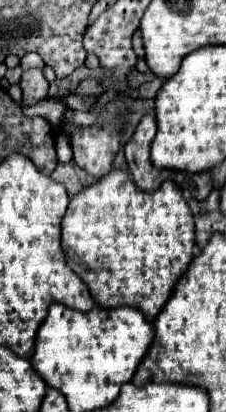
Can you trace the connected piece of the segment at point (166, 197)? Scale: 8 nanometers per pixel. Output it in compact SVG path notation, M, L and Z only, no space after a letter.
M111 169L95 185L85 187L81 193L77 193L69 203L61 229L63 229L61 245L65 251L67 265L89 287L95 303L103 309L115 309L123 305L135 307L151 323L171 297L177 279L187 271L193 259L193 245L195 245L193 215L177 185L165 181L157 191L145 193L133 185L129 173L123 169Z

